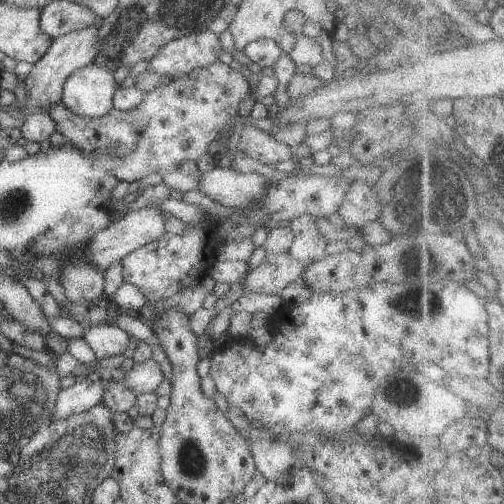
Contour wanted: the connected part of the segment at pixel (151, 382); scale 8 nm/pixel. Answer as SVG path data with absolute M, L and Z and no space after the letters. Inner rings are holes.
M151 358L144 363L136 363L132 370L126 372L123 382L136 396L153 393L164 378L159 365Z

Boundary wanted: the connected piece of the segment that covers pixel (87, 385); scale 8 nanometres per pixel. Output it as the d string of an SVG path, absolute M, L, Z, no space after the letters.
M92 376L60 390L52 408L50 423L59 419L68 419L102 403L103 389L107 382L108 380L102 382L101 378Z

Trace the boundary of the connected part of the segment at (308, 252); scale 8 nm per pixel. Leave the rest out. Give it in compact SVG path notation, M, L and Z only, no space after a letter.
M301 215L293 219L288 226L293 231L293 242L289 256L304 263L321 260L327 253L327 241L317 228L317 219L309 215Z

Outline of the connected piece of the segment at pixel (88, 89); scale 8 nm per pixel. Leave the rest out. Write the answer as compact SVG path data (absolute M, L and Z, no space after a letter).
M90 64L74 72L64 84L61 104L74 115L99 118L113 110L117 86L114 73Z

